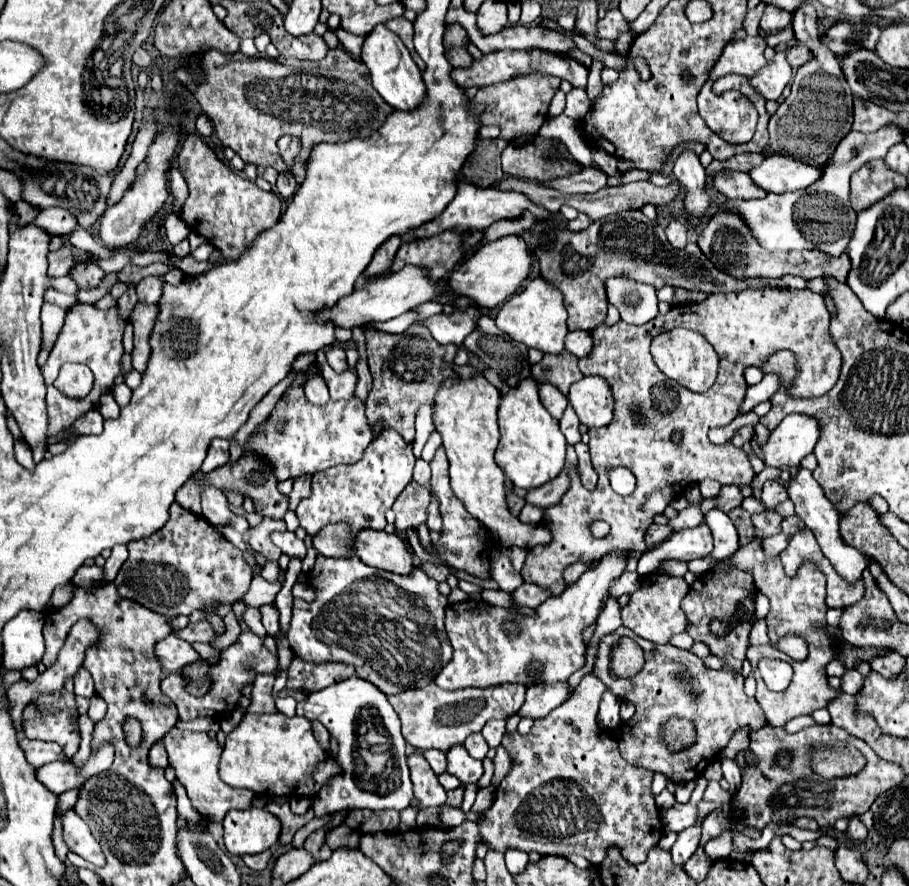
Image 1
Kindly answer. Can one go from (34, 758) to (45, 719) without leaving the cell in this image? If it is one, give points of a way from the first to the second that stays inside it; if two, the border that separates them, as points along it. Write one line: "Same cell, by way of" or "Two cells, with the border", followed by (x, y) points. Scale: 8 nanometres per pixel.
Two cells, with the border (21, 736), (30, 738), (31, 740), (42, 740), (57, 743), (63, 749), (63, 752), (65, 753), (65, 756), (68, 759)

